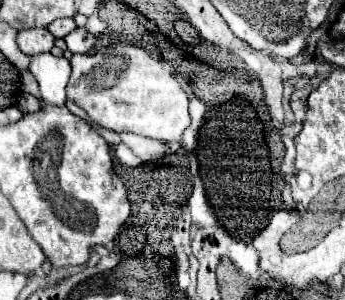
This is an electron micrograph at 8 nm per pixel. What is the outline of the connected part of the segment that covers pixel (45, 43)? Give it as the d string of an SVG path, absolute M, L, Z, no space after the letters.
M31 28L31 30L21 30L17 34L17 46L23 54L35 56L49 52L53 48L53 34L47 28Z

